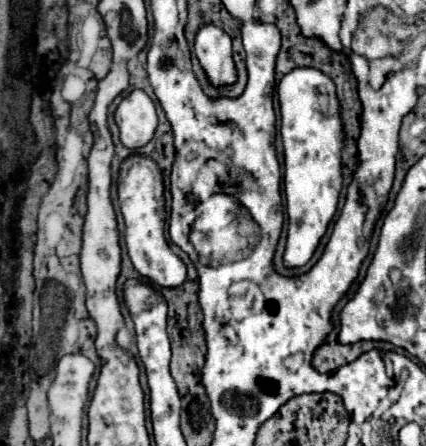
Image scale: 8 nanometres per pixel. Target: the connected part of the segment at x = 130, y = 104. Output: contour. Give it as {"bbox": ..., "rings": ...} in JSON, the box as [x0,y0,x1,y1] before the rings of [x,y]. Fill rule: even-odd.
{"bbox":[115,90,157,148],"rings":[[[133,90],[115,110],[119,138],[127,148],[145,146],[157,128],[157,112],[145,90]]]}

